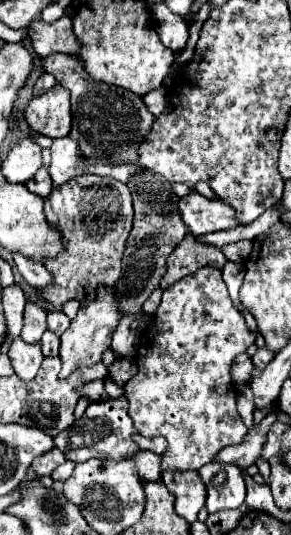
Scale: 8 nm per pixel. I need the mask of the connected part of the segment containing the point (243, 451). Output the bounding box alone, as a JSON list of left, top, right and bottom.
[214,414,274,470]

